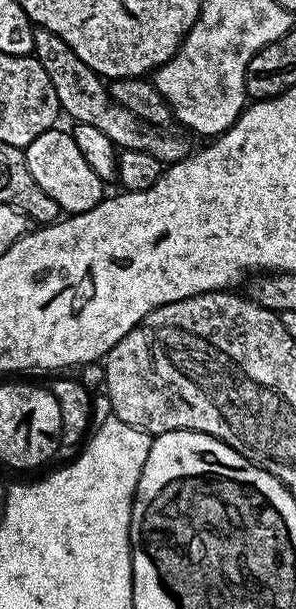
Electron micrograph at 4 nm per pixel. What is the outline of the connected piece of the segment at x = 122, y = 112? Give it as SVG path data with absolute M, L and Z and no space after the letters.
M35 28L33 56L38 58L40 67L48 71L48 79L52 79L52 87L56 87L58 108L65 116L67 113L71 117L71 122L96 127L119 150L144 151L147 155L152 155L152 159L162 162L163 166L185 161L192 151L192 137L185 128L174 129L173 124L148 123L140 119L140 115L132 115L128 107L117 105L111 98L107 82L91 71L84 59L76 56L72 47L68 47L68 43L60 39L60 35L52 35L52 31L47 29Z

